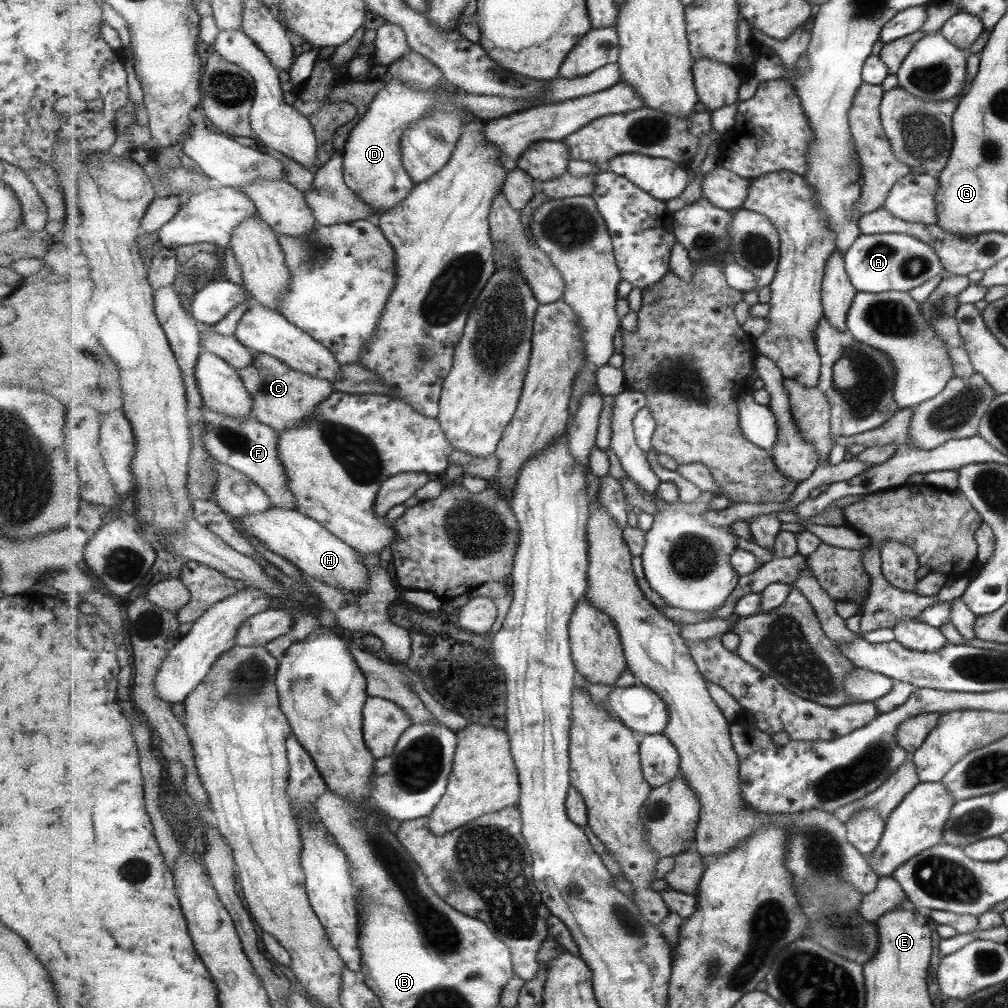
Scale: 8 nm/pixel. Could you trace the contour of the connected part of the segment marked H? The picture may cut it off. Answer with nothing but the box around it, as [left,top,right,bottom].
[237,506,369,594]

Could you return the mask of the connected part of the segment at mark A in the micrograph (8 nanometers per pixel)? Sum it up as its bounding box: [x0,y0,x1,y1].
[844,234,947,294]

